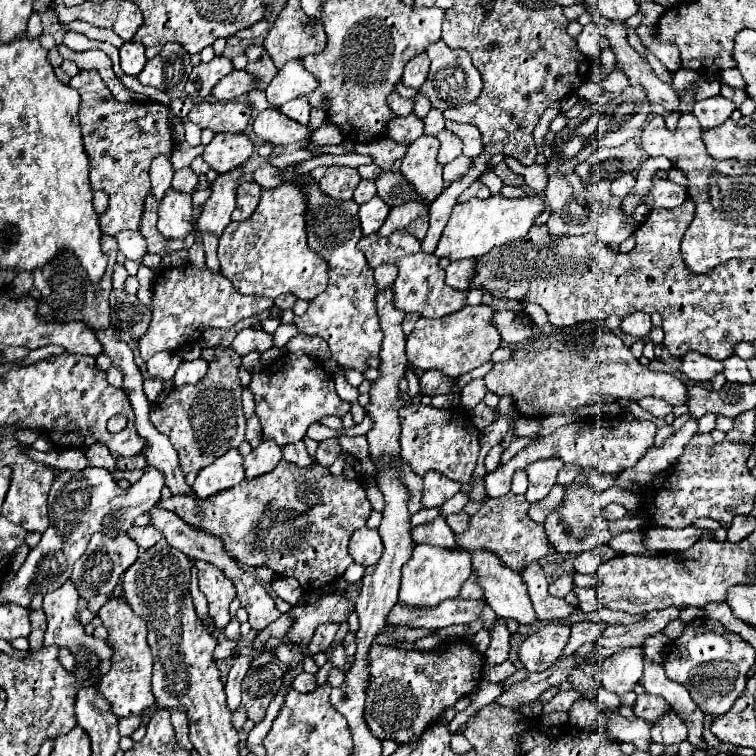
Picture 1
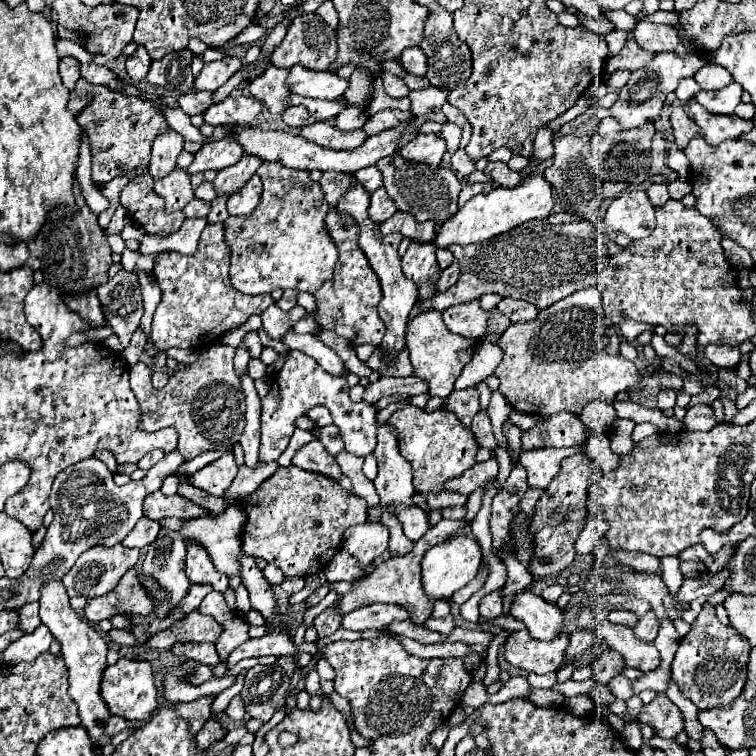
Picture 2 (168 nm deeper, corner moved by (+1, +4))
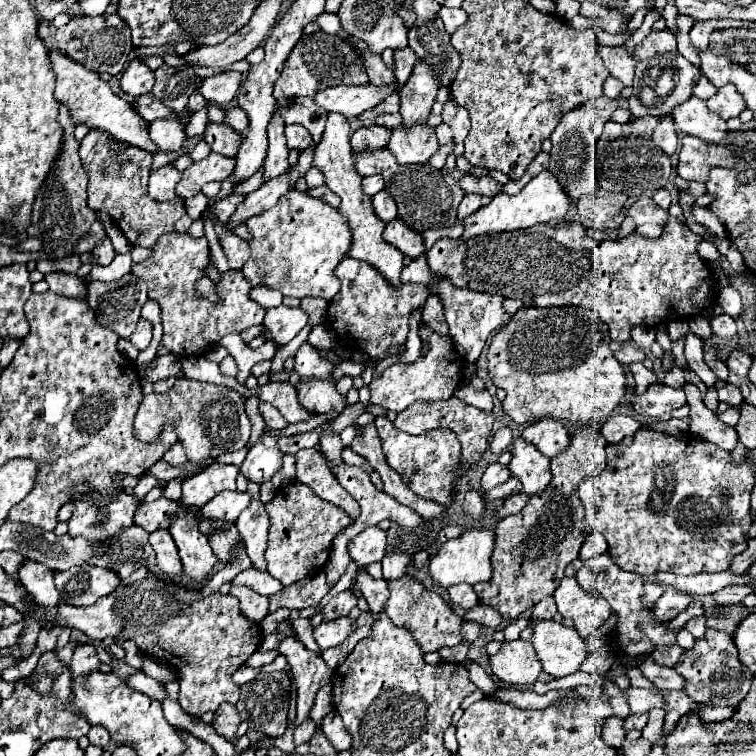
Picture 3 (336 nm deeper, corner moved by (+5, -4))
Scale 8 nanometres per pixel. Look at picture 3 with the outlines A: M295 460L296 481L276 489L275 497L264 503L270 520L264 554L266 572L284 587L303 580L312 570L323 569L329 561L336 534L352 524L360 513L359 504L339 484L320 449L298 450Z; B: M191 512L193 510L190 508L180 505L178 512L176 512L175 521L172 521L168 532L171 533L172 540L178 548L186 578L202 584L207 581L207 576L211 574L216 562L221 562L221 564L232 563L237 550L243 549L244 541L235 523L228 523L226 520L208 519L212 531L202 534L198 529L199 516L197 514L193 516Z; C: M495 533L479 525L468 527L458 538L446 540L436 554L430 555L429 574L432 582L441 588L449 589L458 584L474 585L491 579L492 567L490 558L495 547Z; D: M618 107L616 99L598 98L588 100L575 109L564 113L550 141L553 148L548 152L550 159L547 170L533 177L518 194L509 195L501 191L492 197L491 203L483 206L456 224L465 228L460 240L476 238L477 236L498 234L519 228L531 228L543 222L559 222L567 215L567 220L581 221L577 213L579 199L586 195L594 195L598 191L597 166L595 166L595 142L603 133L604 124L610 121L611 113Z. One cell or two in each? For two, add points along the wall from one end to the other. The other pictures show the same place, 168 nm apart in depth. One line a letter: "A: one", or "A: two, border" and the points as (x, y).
A: two, border (296, 481), (305, 483), (320, 497), (338, 505), (354, 518)
B: two, border (206, 534), (208, 543), (217, 561)
C: one
D: two, border (548, 169), (569, 198), (567, 214)

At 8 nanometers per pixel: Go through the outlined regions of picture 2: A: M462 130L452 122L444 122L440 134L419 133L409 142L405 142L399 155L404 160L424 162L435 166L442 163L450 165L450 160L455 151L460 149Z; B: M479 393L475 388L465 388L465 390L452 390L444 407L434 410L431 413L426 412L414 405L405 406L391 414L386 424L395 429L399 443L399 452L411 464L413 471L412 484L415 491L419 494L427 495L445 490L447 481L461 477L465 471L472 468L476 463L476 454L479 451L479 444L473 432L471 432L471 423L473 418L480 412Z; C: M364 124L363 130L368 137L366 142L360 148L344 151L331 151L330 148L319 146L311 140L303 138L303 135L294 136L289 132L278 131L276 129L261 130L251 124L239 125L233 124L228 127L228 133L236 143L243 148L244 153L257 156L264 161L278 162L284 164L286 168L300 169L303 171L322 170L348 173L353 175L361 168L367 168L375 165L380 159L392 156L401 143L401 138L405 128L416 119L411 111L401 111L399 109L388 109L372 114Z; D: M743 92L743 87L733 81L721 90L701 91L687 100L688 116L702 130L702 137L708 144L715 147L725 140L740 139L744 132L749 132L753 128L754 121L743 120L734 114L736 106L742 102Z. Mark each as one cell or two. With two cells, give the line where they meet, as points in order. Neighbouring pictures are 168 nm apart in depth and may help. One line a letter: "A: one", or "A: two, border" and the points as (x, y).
A: two, border (440, 134), (445, 142), (444, 153), (441, 158), (442, 162)
B: two, border (444, 407), (464, 427), (470, 429)
C: two, border (412, 115), (409, 119), (403, 120), (393, 127), (368, 136)
D: two, border (693, 97), (709, 111), (733, 113)

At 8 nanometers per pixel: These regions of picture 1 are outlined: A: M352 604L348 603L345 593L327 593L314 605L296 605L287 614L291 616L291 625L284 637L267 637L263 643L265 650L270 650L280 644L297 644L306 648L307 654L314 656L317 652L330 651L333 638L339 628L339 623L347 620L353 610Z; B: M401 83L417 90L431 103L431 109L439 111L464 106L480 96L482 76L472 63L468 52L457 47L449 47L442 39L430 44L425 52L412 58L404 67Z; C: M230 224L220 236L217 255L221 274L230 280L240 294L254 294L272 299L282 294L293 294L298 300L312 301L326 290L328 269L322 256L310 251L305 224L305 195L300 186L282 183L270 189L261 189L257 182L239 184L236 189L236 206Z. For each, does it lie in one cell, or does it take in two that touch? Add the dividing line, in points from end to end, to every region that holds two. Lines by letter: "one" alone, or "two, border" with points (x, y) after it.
A: two, border (338, 623), (326, 622), (321, 624), (313, 632), (306, 648)
B: two, border (425, 51), (430, 63), (425, 80), (417, 91)
C: two, border (261, 189), (259, 201), (251, 214), (245, 219), (233, 221)

